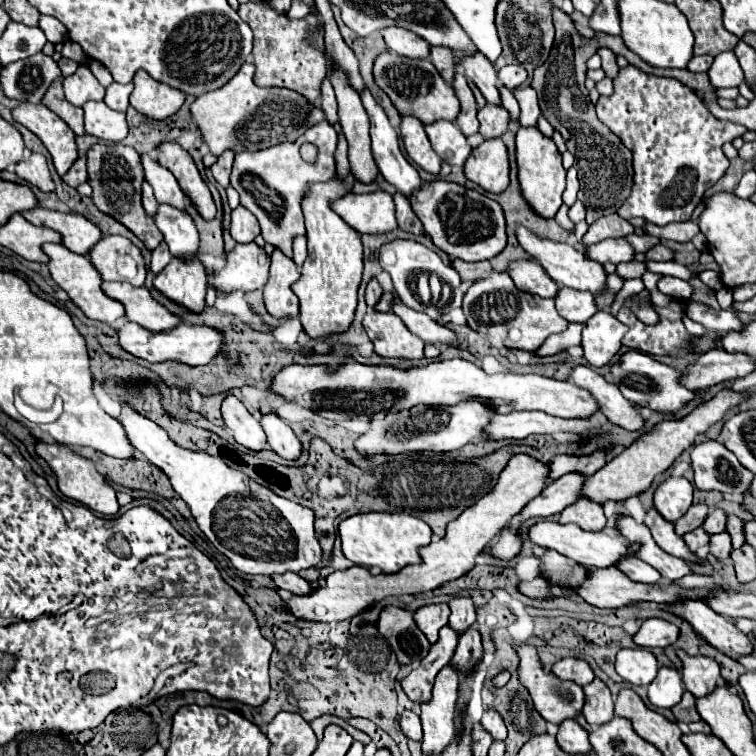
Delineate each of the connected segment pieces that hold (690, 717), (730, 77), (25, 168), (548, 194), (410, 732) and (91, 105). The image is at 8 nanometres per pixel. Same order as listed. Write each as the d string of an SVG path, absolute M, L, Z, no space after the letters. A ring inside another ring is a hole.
M683 693L683 699L671 709L673 711L673 715L675 715L675 719L679 721L679 723L693 723L693 721L699 721L701 717L699 717L699 713L697 713L697 699L691 695L691 693Z
M733 51L719 53L707 71L711 83L721 89L721 87L739 87L743 83L743 69L739 65L739 59L735 57Z
M31 153L29 159L19 161L15 165L15 173L21 179L25 179L27 183L37 185L41 191L53 191L55 189L49 167L47 167L47 159L41 153Z
M519 127L517 131L517 167L521 191L525 191L527 201L543 217L555 217L561 207L561 195L565 189L565 169L561 165L561 153L557 151L551 137L545 137L539 127Z
M403 711L401 719L399 719L399 725L401 725L403 733L405 733L409 739L421 741L423 729L421 729L421 719L419 719L419 715L415 715L413 711Z
M87 101L83 105L85 111L85 131L103 141L119 143L127 135L127 119L125 113L109 109L103 101Z

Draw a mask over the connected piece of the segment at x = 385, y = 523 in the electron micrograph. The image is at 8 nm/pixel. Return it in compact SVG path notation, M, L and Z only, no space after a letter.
M359 513L339 523L343 553L349 561L361 567L377 567L383 573L397 573L405 565L417 563L419 547L431 543L431 527L407 513Z

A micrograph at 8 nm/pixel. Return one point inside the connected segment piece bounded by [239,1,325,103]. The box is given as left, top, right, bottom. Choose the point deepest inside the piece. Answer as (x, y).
(282, 59)

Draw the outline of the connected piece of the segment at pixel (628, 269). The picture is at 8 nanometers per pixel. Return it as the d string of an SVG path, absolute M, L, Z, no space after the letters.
M631 261L628 263L620 263L617 265L616 272L621 275L625 280L633 278L641 278L647 271L645 262Z

